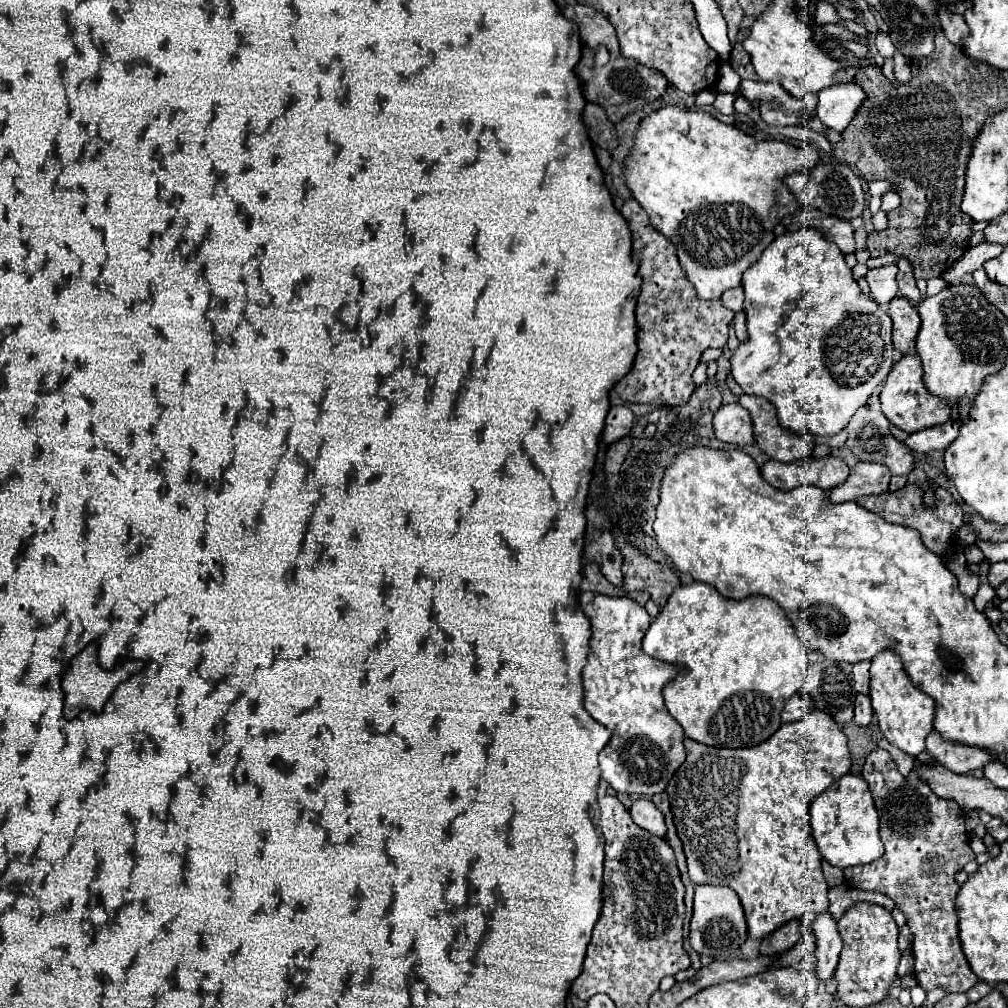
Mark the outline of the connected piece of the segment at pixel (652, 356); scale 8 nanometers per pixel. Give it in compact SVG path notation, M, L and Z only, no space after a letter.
M627 199L621 207L621 215L629 223L633 233L633 261L639 265L639 277L643 279L641 293L637 297L637 357L631 371L613 387L625 403L649 403L677 407L685 405L695 389L693 371L707 347L723 347L727 341L727 329L733 321L733 311L721 301L703 301L697 297L693 285L689 285L685 273L675 255L673 243L655 231L647 213L635 199Z

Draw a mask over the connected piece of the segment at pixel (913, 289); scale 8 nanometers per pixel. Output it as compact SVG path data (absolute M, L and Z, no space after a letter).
M899 257L897 259L897 267L899 267L899 273L897 273L897 285L899 285L899 293L911 303L911 305L917 305L919 299L921 299L921 293L915 285L915 279L913 279L913 273L911 273L911 265L905 257Z

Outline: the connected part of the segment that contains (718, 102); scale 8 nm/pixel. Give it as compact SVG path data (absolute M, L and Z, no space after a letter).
M719 93L717 95L717 99L715 99L715 103L713 103L713 107L717 109L717 111L721 111L721 113L735 113L733 111L733 101L735 101L735 95L725 95L725 93Z

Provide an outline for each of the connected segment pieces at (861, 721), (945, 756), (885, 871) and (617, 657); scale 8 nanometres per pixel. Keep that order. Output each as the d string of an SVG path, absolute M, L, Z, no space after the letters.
M857 695L853 721L855 721L857 725L869 725L869 723L873 721L873 709L871 709L871 701L869 701L867 695Z
M935 729L927 737L927 751L937 763L951 769L953 773L963 773L963 775L971 775L975 769L991 761L991 757L985 757L981 749L969 749L967 745L949 743Z
M877 747L869 753L863 765L863 777L869 783L879 811L879 835L885 853L873 863L847 867L845 883L855 889L885 893L903 911L907 925L913 931L915 977L921 987L927 991L945 987L953 993L965 993L979 979L971 971L959 941L959 917L955 909L959 885L955 873L961 871L965 863L973 861L975 853L969 847L961 807L955 801L937 797L919 777L917 771L931 765L935 763L915 763L909 775L903 775L889 751Z
M583 591L581 607L593 631L591 653L583 667L583 705L595 721L613 731L611 741L599 753L601 777L617 793L653 797L665 789L669 777L685 759L683 729L665 709L661 693L663 685L681 673L681 667L643 653L641 639L651 625L651 617L635 599Z

